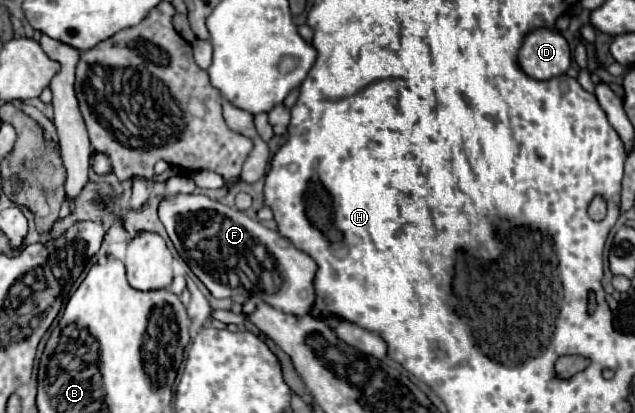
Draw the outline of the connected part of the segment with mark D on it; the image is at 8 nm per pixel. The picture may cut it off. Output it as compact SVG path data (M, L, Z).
M539 28L527 34L519 50L521 70L535 80L551 80L561 76L571 66L571 50L567 40L547 28Z

